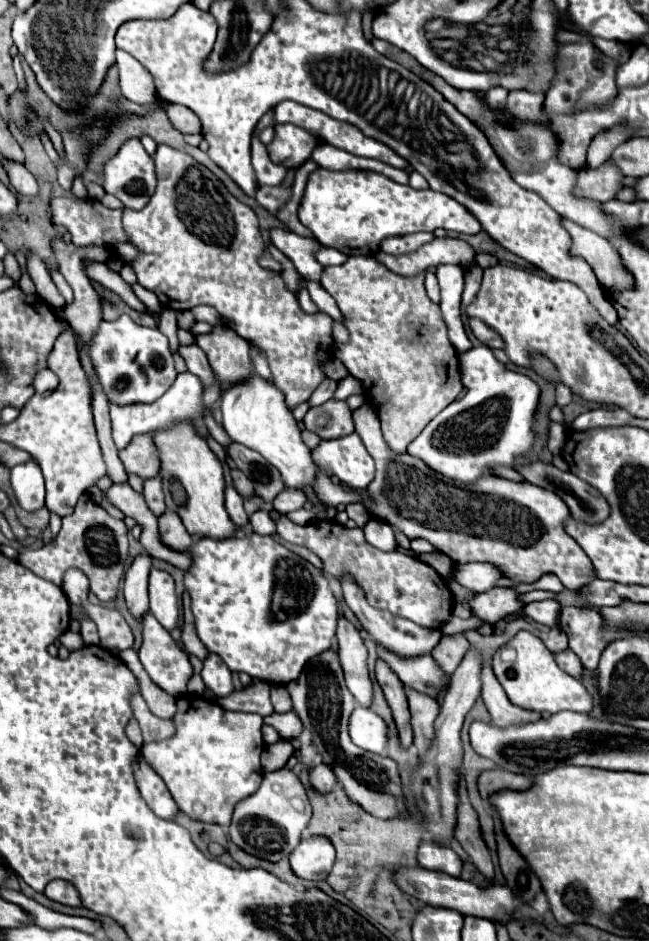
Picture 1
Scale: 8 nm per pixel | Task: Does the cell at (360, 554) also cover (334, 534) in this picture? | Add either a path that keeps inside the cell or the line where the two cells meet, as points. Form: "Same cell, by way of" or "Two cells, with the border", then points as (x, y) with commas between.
Same cell, by way of (343, 549)

